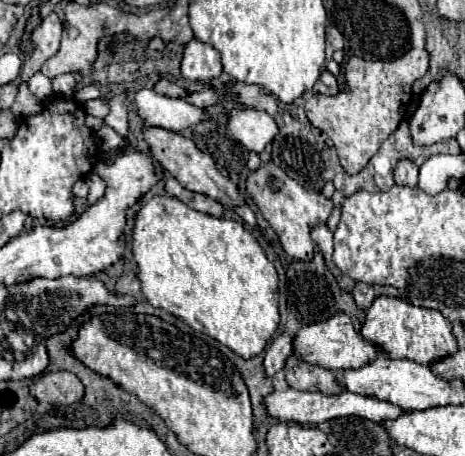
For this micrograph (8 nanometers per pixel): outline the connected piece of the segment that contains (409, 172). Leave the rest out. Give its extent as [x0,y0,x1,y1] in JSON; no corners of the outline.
[393,159,419,187]

